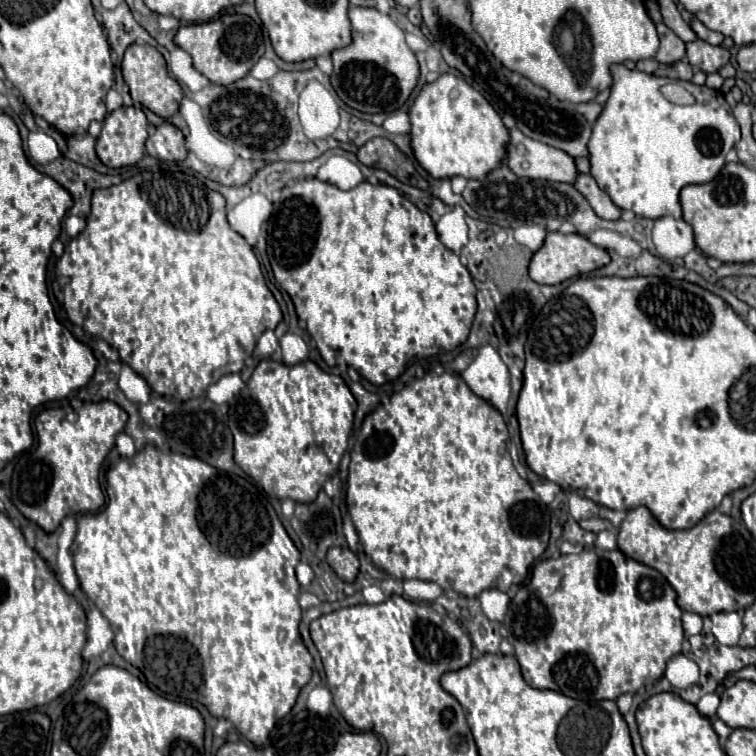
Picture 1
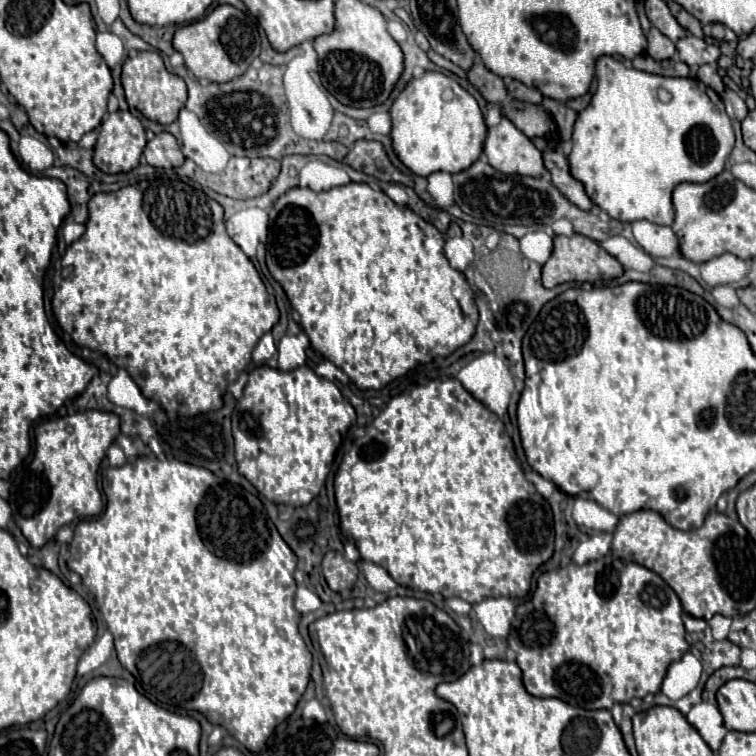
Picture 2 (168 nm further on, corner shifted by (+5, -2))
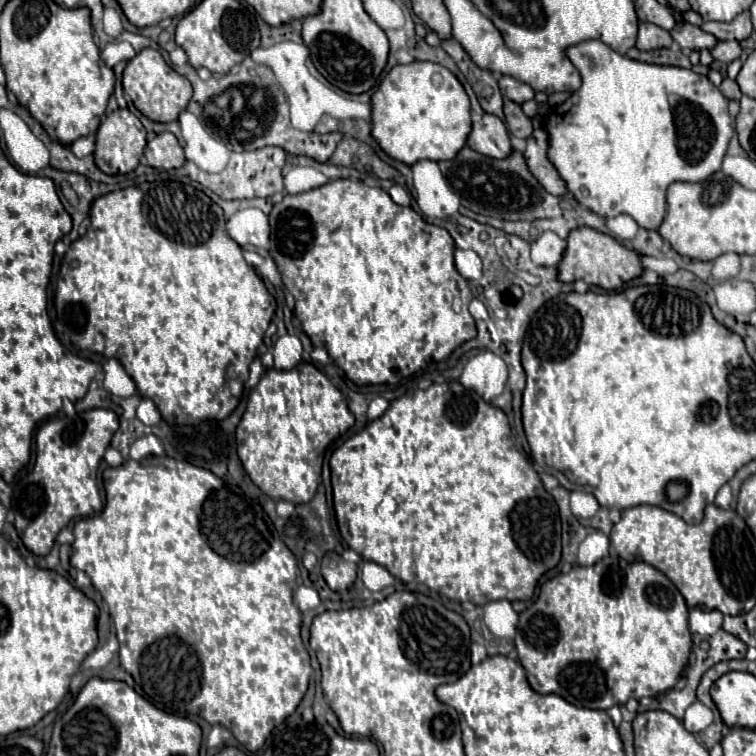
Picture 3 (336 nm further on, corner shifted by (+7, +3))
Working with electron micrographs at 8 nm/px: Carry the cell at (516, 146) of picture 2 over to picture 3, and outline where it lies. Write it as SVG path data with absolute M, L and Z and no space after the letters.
M482 115L480 121L472 123L466 145L488 157L508 157L512 153L508 129L496 115Z

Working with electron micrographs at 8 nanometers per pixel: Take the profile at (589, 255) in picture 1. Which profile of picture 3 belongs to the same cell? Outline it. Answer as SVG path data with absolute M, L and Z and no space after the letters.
M582 227L582 229L574 229L566 241L568 241L568 247L558 267L558 277L564 283L574 283L578 279L584 279L588 285L596 285L612 291L612 289L620 289L624 283L644 273L640 255L634 249L624 247L622 243L618 243L614 237L606 233L600 233L590 227Z

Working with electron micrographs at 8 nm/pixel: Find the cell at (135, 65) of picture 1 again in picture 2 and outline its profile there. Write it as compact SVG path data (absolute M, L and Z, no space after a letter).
M138 52L136 56L130 56L122 66L122 86L126 90L128 104L134 106L146 118L160 122L160 124L172 124L178 118L180 108L186 102L184 80L176 74L170 74L164 68L160 54L156 52Z

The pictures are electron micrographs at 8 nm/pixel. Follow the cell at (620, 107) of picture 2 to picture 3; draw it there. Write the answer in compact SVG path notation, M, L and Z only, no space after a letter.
M584 41L566 49L580 71L582 85L546 115L548 159L574 199L600 217L630 215L642 229L656 231L666 215L666 189L674 181L698 183L716 173L734 135L728 99L706 75L674 65L634 61L600 41Z

